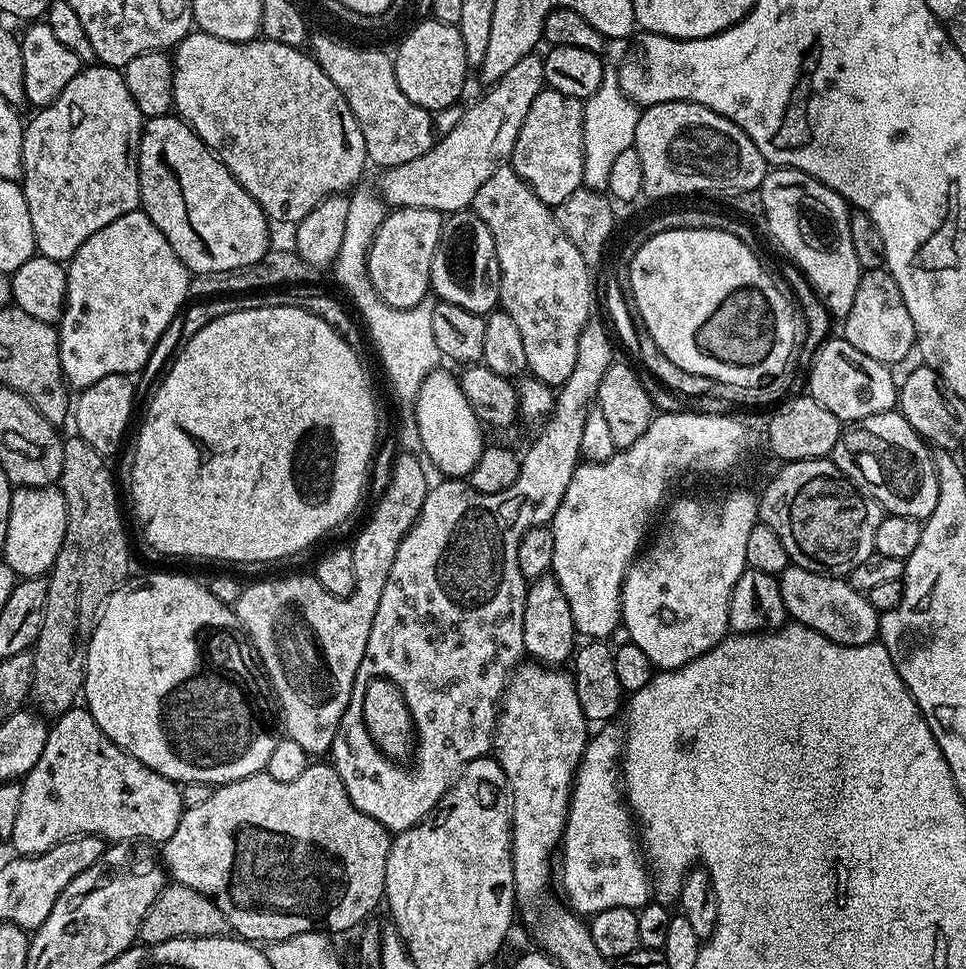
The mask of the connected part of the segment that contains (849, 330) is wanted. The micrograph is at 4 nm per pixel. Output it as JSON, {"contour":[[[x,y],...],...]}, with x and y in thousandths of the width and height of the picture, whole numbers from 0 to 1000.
{"contour":[[[918,276],[891,280],[888,300],[884,302],[884,313],[880,316],[880,324],[872,331],[872,338],[872,350],[880,353],[880,357],[885,357],[887,361],[892,361],[892,365],[920,378],[928,378],[931,372],[938,370],[943,363],[945,366],[948,359],[946,328],[942,328],[942,320],[938,320],[938,312],[934,312],[934,299],[930,299],[930,291],[925,291]]]}

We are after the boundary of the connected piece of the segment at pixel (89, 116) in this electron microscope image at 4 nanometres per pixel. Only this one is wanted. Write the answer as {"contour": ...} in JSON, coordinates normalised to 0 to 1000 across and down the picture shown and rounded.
{"contour":[[[102,64],[84,69],[83,75],[72,80],[68,93],[60,97],[58,104],[36,118],[38,120],[25,130],[25,203],[35,233],[38,261],[53,268],[69,270],[93,241],[101,241],[101,237],[114,233],[118,225],[126,225],[126,221],[145,215],[145,181],[141,164],[151,122],[143,114],[143,105],[135,101],[135,93],[130,93],[127,73]]]}

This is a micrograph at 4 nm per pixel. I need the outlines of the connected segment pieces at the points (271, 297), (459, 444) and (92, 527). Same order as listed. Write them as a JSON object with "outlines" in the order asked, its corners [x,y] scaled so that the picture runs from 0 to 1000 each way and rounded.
{"outlines":[[[[288,296],[281,299],[270,299],[264,303],[253,303],[247,308],[211,308],[206,312],[199,312],[203,314],[196,313],[194,317],[179,328],[176,332],[176,336],[172,336],[168,349],[164,349],[164,353],[151,374],[151,378],[144,384],[143,391],[140,393],[140,412],[142,414],[146,413],[146,415],[152,415],[161,409],[161,405],[168,398],[172,386],[176,386],[180,374],[184,374],[184,365],[188,365],[188,361],[193,361],[193,353],[197,353],[197,349],[201,349],[201,345],[205,345],[205,341],[209,341],[209,336],[222,332],[222,328],[226,328],[230,324],[238,324],[239,322],[251,320],[252,318],[308,316],[313,320],[321,320],[321,324],[329,324],[329,328],[333,328],[333,332],[346,336],[348,344],[350,344],[360,356],[366,360],[372,360],[374,358],[373,343],[369,340],[367,332],[364,331],[364,328],[366,329],[365,323],[363,321],[360,323],[346,307],[339,305],[335,301],[315,300],[319,299],[295,299],[293,296]]],[[[459,382],[444,385],[437,394],[431,415],[431,431],[433,448],[436,449],[438,470],[447,474],[453,486],[460,487],[464,493],[488,492],[495,473],[499,473],[503,455],[499,434],[491,427],[487,415],[482,415],[482,407],[478,407],[478,398],[471,387],[467,388]]],[[[82,448],[66,454],[64,464],[64,489],[60,503],[68,514],[68,555],[64,555],[64,568],[53,590],[49,591],[50,616],[43,650],[35,666],[35,698],[32,721],[47,740],[57,741],[69,735],[80,725],[81,715],[87,709],[87,692],[95,652],[114,613],[134,598],[133,549],[128,546],[128,533],[124,529],[124,512],[120,509],[120,495],[112,484],[113,476],[97,460],[93,460]]]]}

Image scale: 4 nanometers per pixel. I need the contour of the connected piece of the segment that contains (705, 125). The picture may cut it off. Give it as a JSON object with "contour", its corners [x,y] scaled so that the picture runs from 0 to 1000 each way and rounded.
{"contour":[[[699,103],[684,107],[670,108],[660,122],[658,148],[660,163],[665,167],[665,192],[671,199],[684,202],[684,199],[706,198],[715,194],[732,194],[739,200],[754,197],[786,195],[791,181],[797,176],[797,170],[781,151],[781,147],[760,126],[747,118],[735,114],[715,103]]]}

